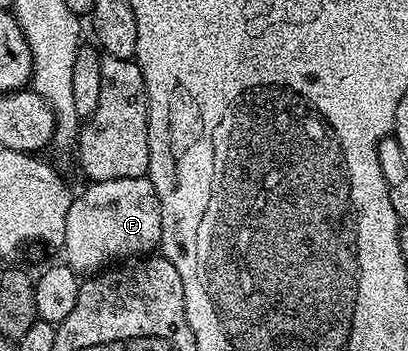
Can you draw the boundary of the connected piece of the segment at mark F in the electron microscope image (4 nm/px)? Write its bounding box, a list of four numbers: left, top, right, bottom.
[63,177,161,276]

